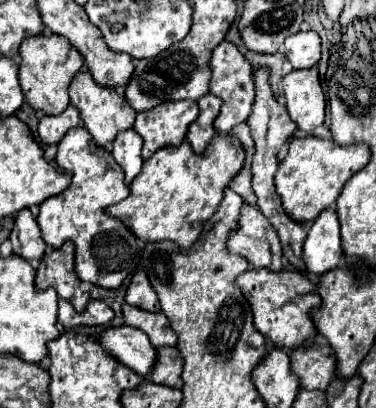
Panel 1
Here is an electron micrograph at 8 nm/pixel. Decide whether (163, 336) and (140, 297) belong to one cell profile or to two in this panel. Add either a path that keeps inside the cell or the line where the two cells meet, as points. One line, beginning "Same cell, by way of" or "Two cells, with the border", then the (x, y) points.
Two cells, with the border (125, 303), (128, 303), (130, 304), (130, 306), (136, 308), (141, 308), (142, 310), (147, 310), (148, 312), (161, 311)

